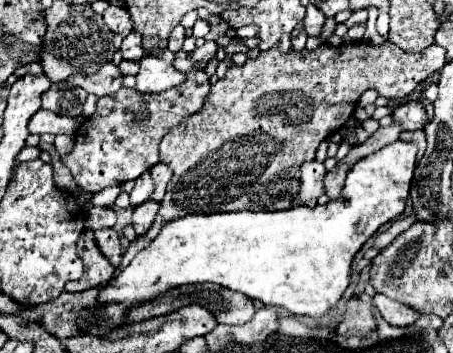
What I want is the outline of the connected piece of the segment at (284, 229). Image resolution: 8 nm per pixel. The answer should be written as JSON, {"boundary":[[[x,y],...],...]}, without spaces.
{"boundary":[[[393,141],[387,147],[363,157],[347,173],[347,181],[339,199],[325,203],[323,207],[293,207],[285,211],[233,211],[233,213],[213,213],[213,215],[185,215],[177,221],[167,223],[155,241],[143,249],[135,259],[101,289],[99,297],[105,305],[103,317],[105,325],[89,333],[105,335],[115,327],[125,323],[125,311],[141,301],[149,301],[171,287],[187,283],[217,283],[225,289],[239,291],[253,301],[267,307],[281,307],[293,315],[321,317],[333,309],[349,285],[353,255],[363,247],[363,243],[387,221],[399,217],[405,209],[413,171],[417,163],[417,145],[407,141]]]}

